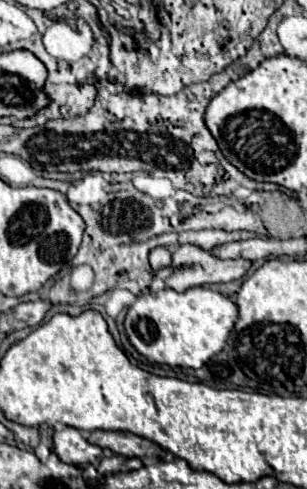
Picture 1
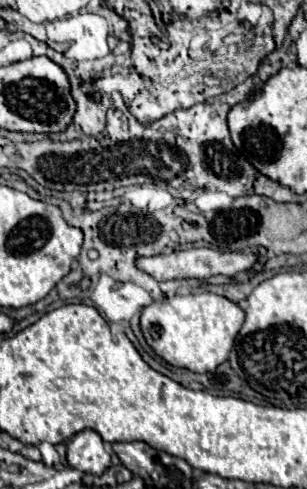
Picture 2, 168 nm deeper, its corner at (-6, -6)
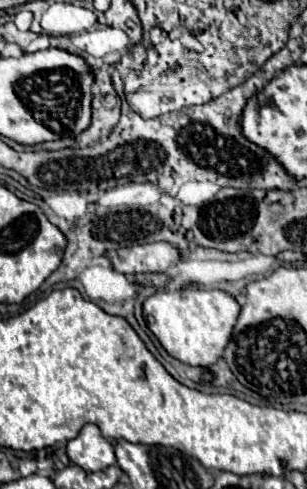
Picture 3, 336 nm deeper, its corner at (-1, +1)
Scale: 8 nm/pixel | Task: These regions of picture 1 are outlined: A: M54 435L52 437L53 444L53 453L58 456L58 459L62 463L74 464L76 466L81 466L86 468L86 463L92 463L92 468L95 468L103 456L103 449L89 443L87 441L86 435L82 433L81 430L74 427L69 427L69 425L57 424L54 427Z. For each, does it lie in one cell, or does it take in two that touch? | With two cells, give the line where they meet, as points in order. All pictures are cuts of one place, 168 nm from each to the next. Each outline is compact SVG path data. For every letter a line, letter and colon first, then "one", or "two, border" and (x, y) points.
A: one

